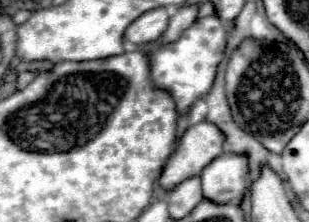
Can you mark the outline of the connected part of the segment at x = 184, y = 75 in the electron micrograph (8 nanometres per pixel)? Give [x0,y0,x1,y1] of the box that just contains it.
[147,17,227,111]

